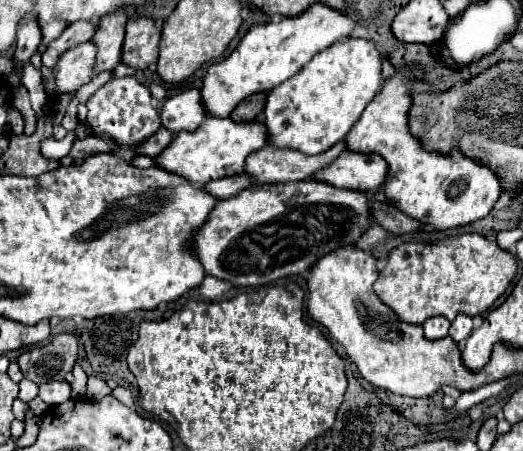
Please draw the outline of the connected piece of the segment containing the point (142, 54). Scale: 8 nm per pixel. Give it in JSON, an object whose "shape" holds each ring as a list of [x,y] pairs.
{"shape":[[[138,16],[130,18],[126,24],[126,38],[122,48],[122,64],[128,64],[136,70],[148,68],[158,60],[160,28],[152,18]]]}

